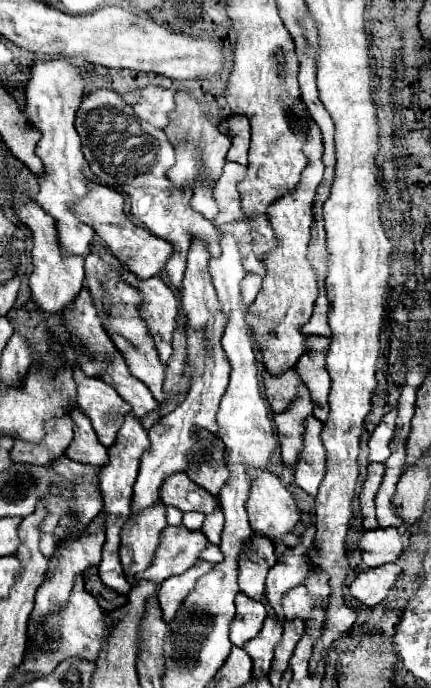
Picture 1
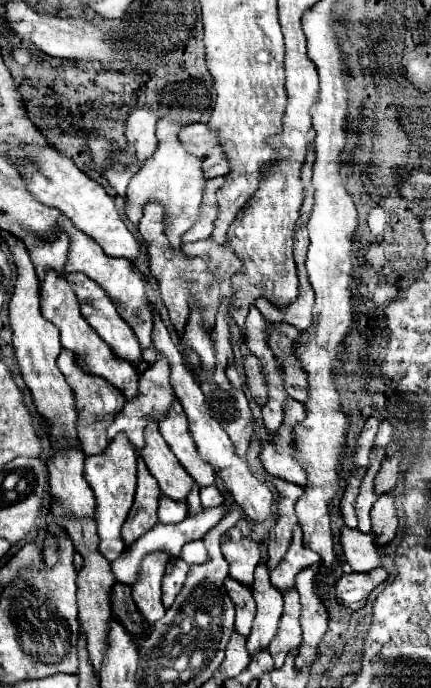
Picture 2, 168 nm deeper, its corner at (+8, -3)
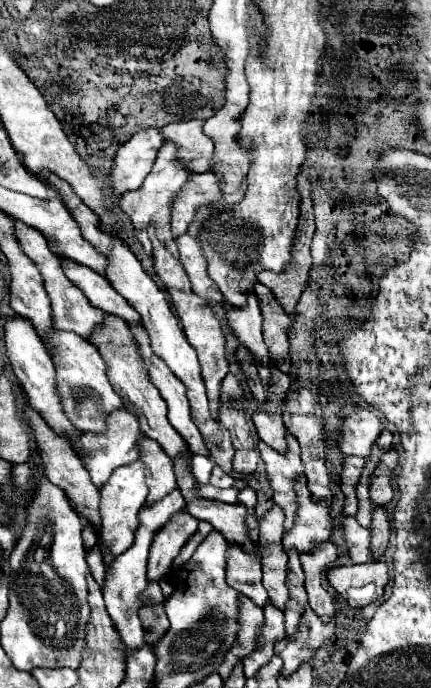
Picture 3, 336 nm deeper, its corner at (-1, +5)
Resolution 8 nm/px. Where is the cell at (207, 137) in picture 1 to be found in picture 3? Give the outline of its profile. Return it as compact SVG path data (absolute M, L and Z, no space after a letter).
M166 141L158 153L158 159L152 167L152 171L148 173L148 177L144 179L142 187L136 191L128 191L120 197L120 209L122 213L126 213L134 225L134 237L142 243L144 251L148 255L152 255L152 247L150 247L150 239L148 239L148 227L150 223L154 223L156 229L156 237L162 245L166 245L166 249L178 257L178 249L174 243L174 237L170 235L170 211L172 211L172 199L174 195L180 191L180 187L186 183L186 179L190 177L190 171L186 171L176 159L176 145L172 145L170 141Z

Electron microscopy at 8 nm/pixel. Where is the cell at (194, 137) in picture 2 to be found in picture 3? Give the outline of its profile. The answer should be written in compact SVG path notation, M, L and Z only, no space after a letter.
M182 121L168 123L160 129L164 141L172 141L180 149L180 161L188 165L190 173L210 171L210 159L214 151L214 143L202 133L204 121Z

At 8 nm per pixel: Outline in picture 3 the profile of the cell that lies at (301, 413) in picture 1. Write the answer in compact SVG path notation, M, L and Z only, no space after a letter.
M250 291L246 295L244 307L234 307L224 301L224 311L226 311L230 331L236 335L236 339L254 355L254 359L258 359L262 365L270 367L268 349L262 341L262 313L260 313L254 291Z

